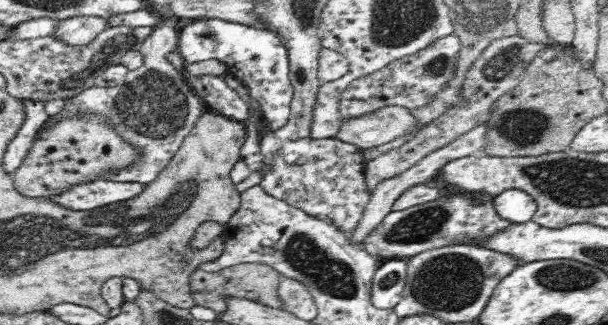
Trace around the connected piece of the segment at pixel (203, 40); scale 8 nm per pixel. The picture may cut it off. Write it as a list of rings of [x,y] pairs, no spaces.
[[[218,18],[198,19],[180,31],[177,50],[188,65],[192,64],[192,58],[234,64],[232,68],[228,66],[228,74],[242,81],[248,87],[250,97],[260,104],[262,116],[269,124],[266,134],[287,123],[291,115],[294,88],[289,78],[288,50],[276,34],[258,26],[226,22]]]

